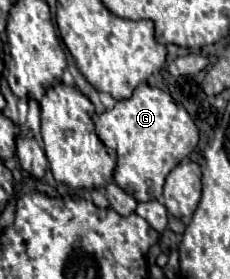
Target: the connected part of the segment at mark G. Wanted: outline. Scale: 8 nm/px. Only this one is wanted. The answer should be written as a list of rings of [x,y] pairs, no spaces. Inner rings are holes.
[[[148,85],[136,87],[130,99],[118,101],[114,109],[104,111],[96,121],[96,135],[116,151],[114,183],[136,201],[158,199],[166,175],[198,145],[198,127],[188,111],[174,103],[168,93]]]

